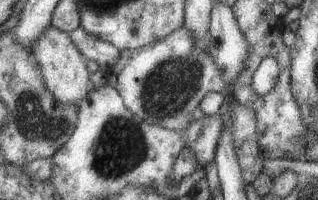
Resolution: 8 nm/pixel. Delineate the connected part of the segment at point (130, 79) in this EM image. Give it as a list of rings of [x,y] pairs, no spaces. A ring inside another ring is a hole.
[[[185,25],[152,45],[136,50],[124,49],[117,64],[108,68],[107,74],[130,112],[151,125],[173,131],[185,129],[194,121],[192,112],[209,92],[218,91],[224,96],[232,92],[222,80],[214,59],[196,46]]]

